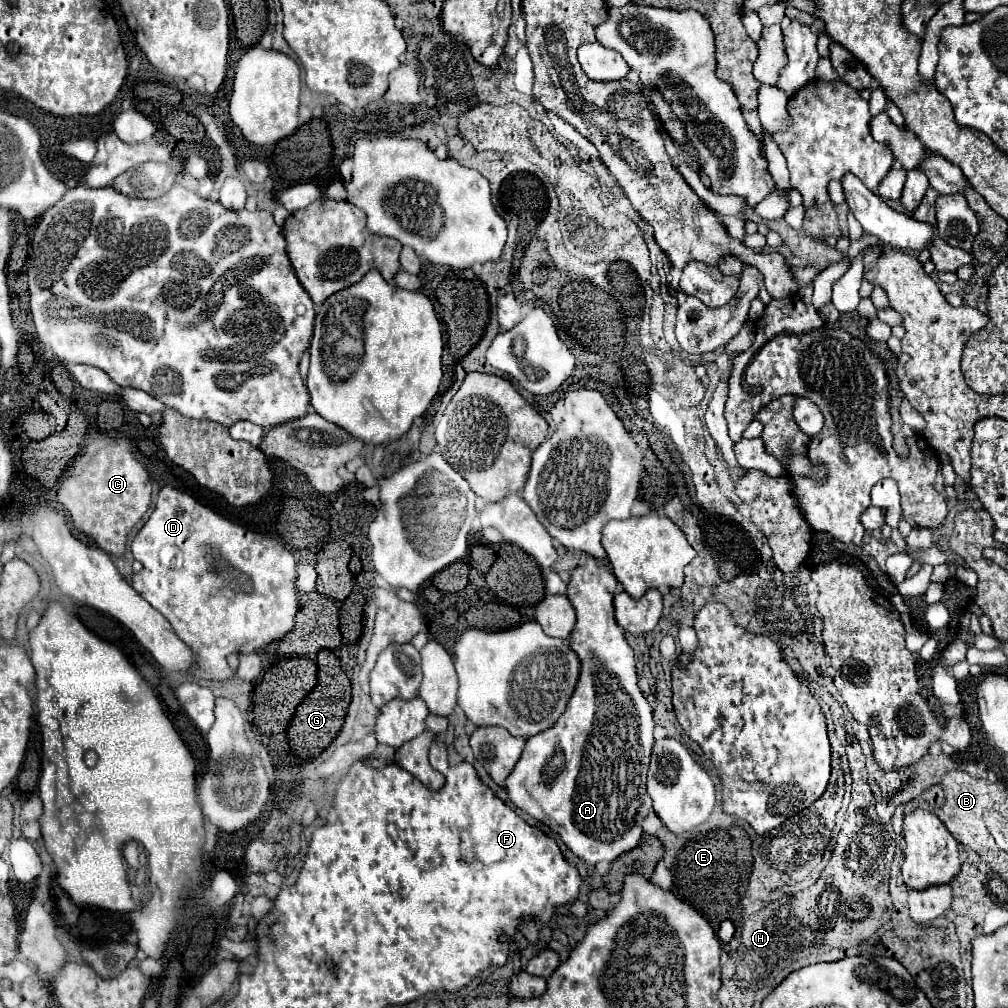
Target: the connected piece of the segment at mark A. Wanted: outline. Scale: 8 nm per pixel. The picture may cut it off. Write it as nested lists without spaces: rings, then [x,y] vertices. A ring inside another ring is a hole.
[[[586,557],[586,561],[570,573],[568,599],[574,605],[578,617],[570,637],[570,647],[578,653],[582,663],[580,681],[574,689],[574,695],[568,701],[566,711],[560,715],[554,727],[526,741],[520,761],[506,779],[506,793],[510,801],[528,815],[540,819],[550,829],[554,829],[578,857],[592,865],[600,861],[614,861],[622,853],[632,851],[642,837],[642,821],[652,811],[652,799],[646,793],[646,773],[650,765],[650,753],[654,747],[652,707],[638,689],[632,647],[626,643],[624,633],[614,621],[612,599],[616,585],[618,581],[612,569],[598,567],[594,557]]]

